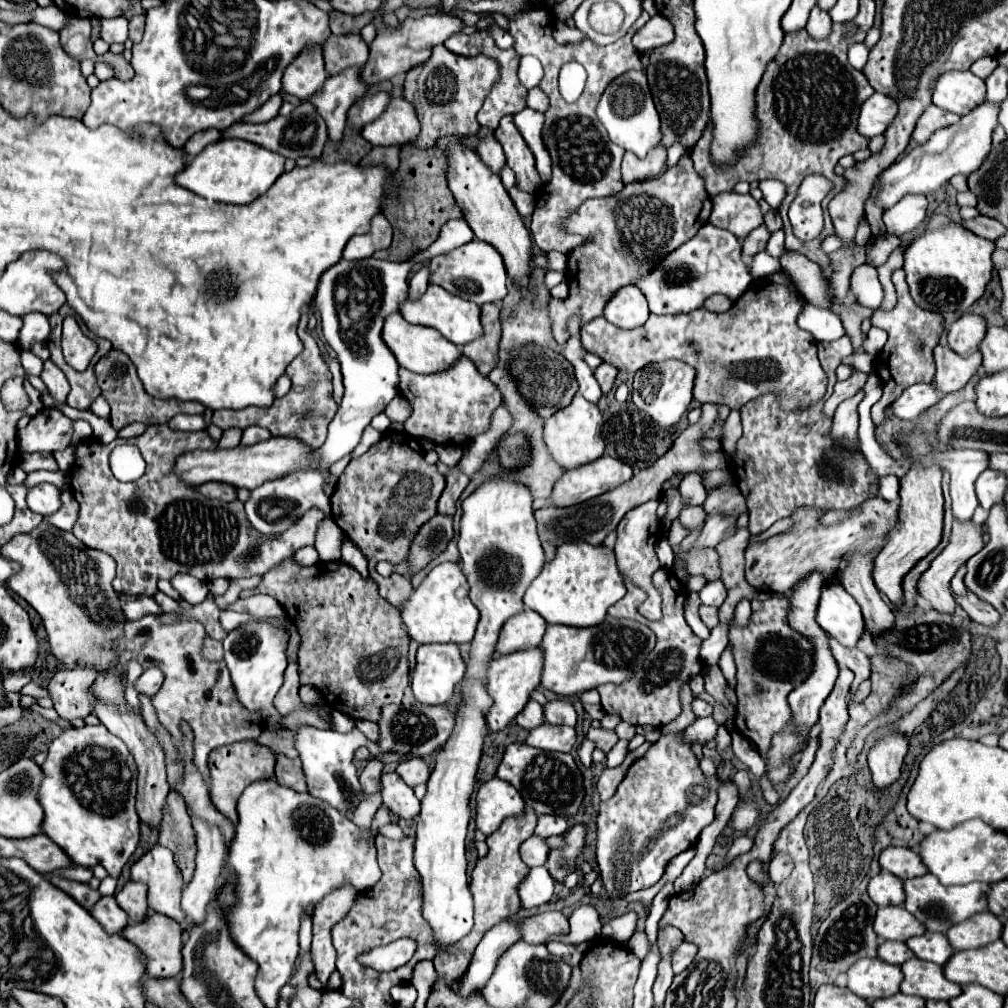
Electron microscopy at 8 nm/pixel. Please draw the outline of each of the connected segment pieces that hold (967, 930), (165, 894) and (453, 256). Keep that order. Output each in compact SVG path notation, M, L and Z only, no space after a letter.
M990 911L978 913L976 917L972 917L972 921L964 921L964 925L954 925L946 933L950 945L956 951L986 947L998 941L1000 935L1002 935L1002 923Z
M154 845L140 861L132 865L132 881L148 885L148 907L160 915L166 915L180 925L186 921L180 909L180 897L184 889L182 873L174 863L172 853L162 845Z
M472 239L470 243L464 243L462 247L450 253L432 257L428 269L430 269L430 283L436 283L444 287L448 293L454 293L476 305L500 303L506 297L506 283L508 283L506 267L502 255L496 249L492 249L490 243Z

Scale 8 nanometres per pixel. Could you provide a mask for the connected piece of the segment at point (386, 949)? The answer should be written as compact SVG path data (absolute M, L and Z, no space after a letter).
M402 937L388 945L374 947L368 953L362 953L358 957L358 961L376 971L394 971L394 969L406 965L412 959L414 951L416 951L416 941L410 937Z

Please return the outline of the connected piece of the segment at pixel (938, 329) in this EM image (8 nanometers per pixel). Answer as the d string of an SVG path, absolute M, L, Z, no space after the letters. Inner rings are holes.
M896 269L892 271L892 283L896 287L898 293L898 303L892 311L884 313L884 311L874 311L872 315L872 325L880 327L888 333L888 341L880 353L880 365L876 365L878 375L884 383L884 395L882 399L872 407L872 419L876 425L882 425L884 421L884 413L888 409L888 405L906 389L906 385L914 385L914 383L930 383L932 381L932 373L934 373L934 365L932 365L932 351L940 341L940 335L944 331L944 317L940 313L934 311L926 311L922 307L918 307L910 293L908 293L908 285L904 281L904 271Z

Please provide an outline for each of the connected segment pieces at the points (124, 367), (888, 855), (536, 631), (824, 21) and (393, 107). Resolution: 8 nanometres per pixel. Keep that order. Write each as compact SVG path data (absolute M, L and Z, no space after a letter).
M112 349L108 355L104 355L98 363L96 363L96 377L98 377L98 385L102 389L102 395L106 397L106 401L110 403L112 407L112 425L116 429L122 429L126 427L128 423L134 423L134 421L142 421L142 423L148 423L148 425L158 425L158 423L168 423L174 415L178 413L192 413L192 415L200 415L204 413L204 405L198 403L198 401L178 401L178 399L172 399L172 401L160 401L160 399L154 399L150 397L138 375L136 375L136 369L134 365L128 361L126 355L118 353L116 349Z
M888 847L888 849L884 849L882 855L880 855L880 865L882 865L882 869L900 877L902 881L928 873L928 867L922 863L920 855L914 853L908 847Z
M526 609L514 617L510 617L500 633L496 653L506 655L512 651L522 651L530 647L538 647L542 643L542 637L546 633L546 621L540 617L540 613Z
M814 7L812 13L810 13L810 21L808 21L806 29L808 29L816 39L820 39L820 37L826 37L826 33L830 31L830 25L832 25L830 15L828 15L826 11L822 11L820 7Z
M392 97L384 115L364 127L362 137L374 147L390 147L410 143L418 137L418 133L420 121L414 107L404 97Z

